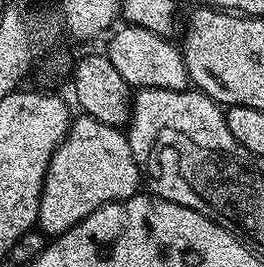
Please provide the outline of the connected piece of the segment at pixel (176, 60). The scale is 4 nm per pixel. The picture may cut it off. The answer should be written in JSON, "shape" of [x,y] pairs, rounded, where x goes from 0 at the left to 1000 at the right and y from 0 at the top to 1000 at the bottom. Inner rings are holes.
{"shape":[[[458,94],[409,135],[409,146],[405,202],[420,243],[436,243],[451,288],[466,288],[466,303],[481,303],[492,333],[697,341],[720,322],[701,210],[689,206],[682,172],[667,157],[652,161],[659,154],[652,142],[572,124],[572,109]]]}

